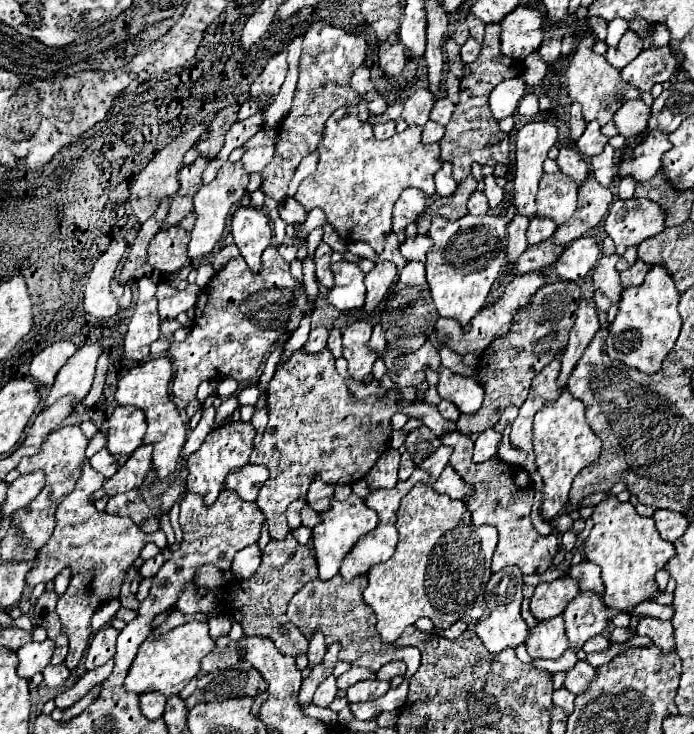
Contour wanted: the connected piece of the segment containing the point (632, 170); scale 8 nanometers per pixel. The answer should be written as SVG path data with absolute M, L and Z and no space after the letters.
M650 130L646 140L634 148L634 156L628 162L620 164L618 174L620 176L634 176L636 182L650 180L658 168L662 166L662 154L670 148L668 134L662 130Z

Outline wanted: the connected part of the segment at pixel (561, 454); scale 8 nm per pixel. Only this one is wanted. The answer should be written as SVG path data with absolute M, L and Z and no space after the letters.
M562 390L562 394L546 402L542 410L536 412L534 416L534 454L536 454L536 466L538 472L544 480L544 490L542 490L542 516L546 520L556 518L566 502L568 502L568 492L574 476L588 464L592 464L600 456L600 438L594 434L590 424L586 422L586 406L574 398L568 390Z

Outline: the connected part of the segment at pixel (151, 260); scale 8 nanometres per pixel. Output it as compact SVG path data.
M188 214L184 220L180 220L180 224L168 230L160 230L148 246L148 264L164 274L178 272L188 260L186 246L190 242L194 220L196 216Z

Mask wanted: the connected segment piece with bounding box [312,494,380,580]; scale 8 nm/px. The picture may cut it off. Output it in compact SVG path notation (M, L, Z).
M352 494L346 502L338 502L332 500L332 506L328 512L320 514L322 522L312 530L312 546L316 552L316 562L318 562L318 570L320 570L320 580L330 580L332 576L338 574L344 558L348 556L348 552L356 546L356 542L366 536L368 532L376 530L378 526L378 514L374 510L370 510L362 498L358 498L356 494Z

